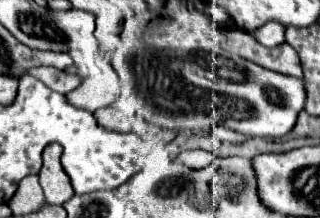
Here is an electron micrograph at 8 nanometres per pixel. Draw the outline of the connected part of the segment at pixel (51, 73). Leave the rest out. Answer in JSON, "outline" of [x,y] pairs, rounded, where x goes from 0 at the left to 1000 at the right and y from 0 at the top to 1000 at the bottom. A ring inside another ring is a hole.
{"outline":[[[100,307],[100,317],[88,317],[88,335],[100,353],[119,353],[131,381],[144,381],[144,399],[156,399],[156,408],[194,427],[194,436],[231,417],[263,372],[250,344],[213,335],[213,326],[188,326],[175,307]]]}

